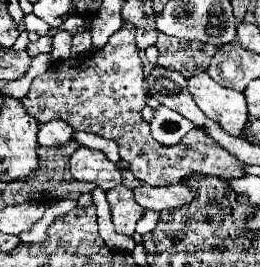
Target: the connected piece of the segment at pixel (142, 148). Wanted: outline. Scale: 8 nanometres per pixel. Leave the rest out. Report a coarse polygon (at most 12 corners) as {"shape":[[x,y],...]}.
{"shape":[[134,25],[54,63],[20,99],[40,123],[116,141],[142,183],[244,163],[200,127],[164,147],[142,119]]}

